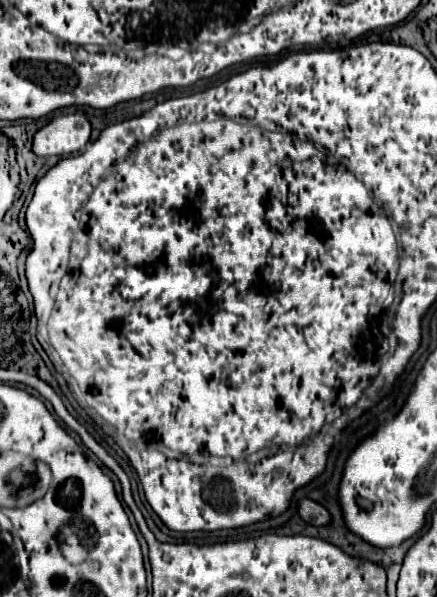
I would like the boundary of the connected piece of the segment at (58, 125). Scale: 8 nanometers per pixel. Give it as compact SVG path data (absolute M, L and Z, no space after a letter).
M62 114L42 126L34 136L34 152L38 156L64 156L84 148L92 132L84 114Z

